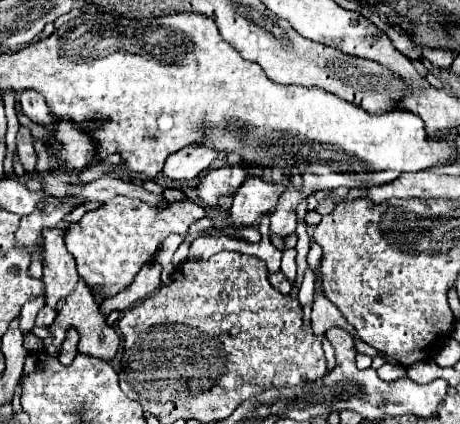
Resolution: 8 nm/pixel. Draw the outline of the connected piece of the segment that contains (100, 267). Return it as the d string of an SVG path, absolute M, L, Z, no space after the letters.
M115 195L99 209L87 211L77 223L71 223L65 229L65 245L75 257L77 271L87 287L97 291L99 297L109 299L125 291L133 283L137 271L153 261L165 237L185 235L189 225L201 217L205 217L203 207L191 201L175 201L165 209L157 209L139 199Z

